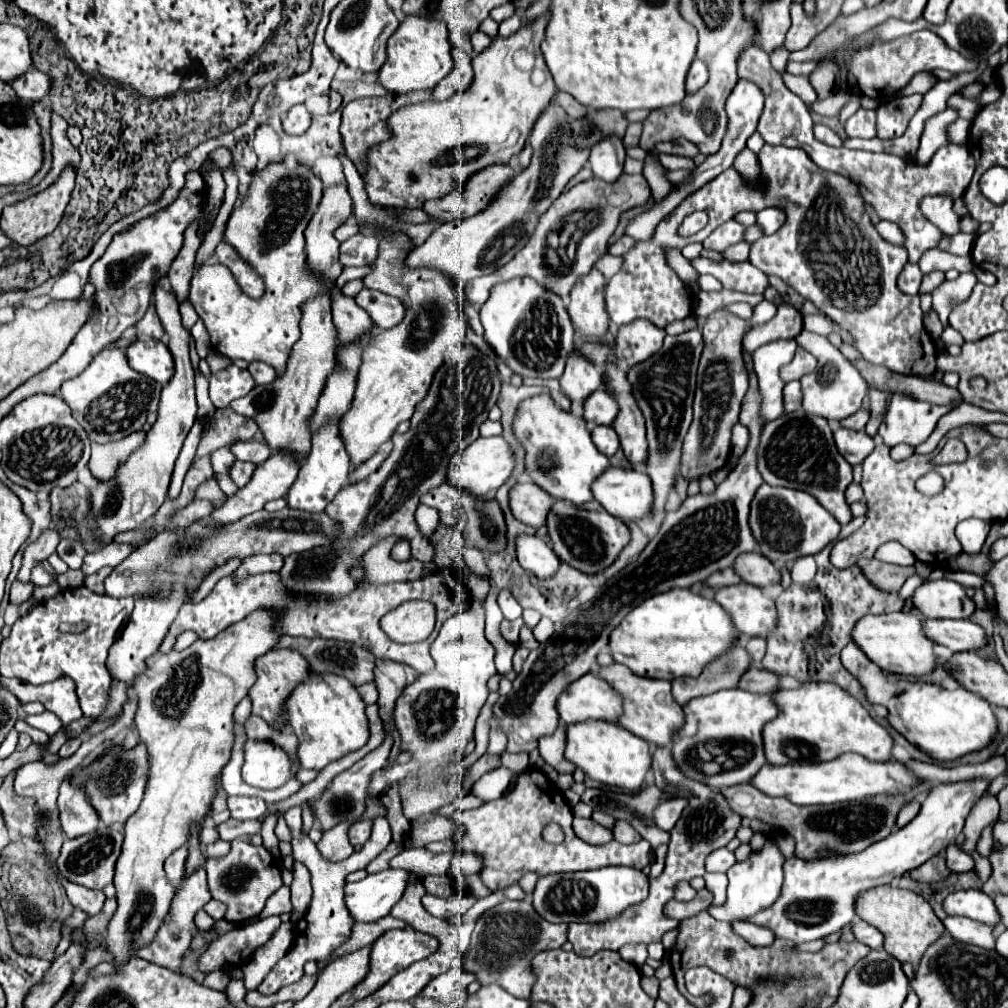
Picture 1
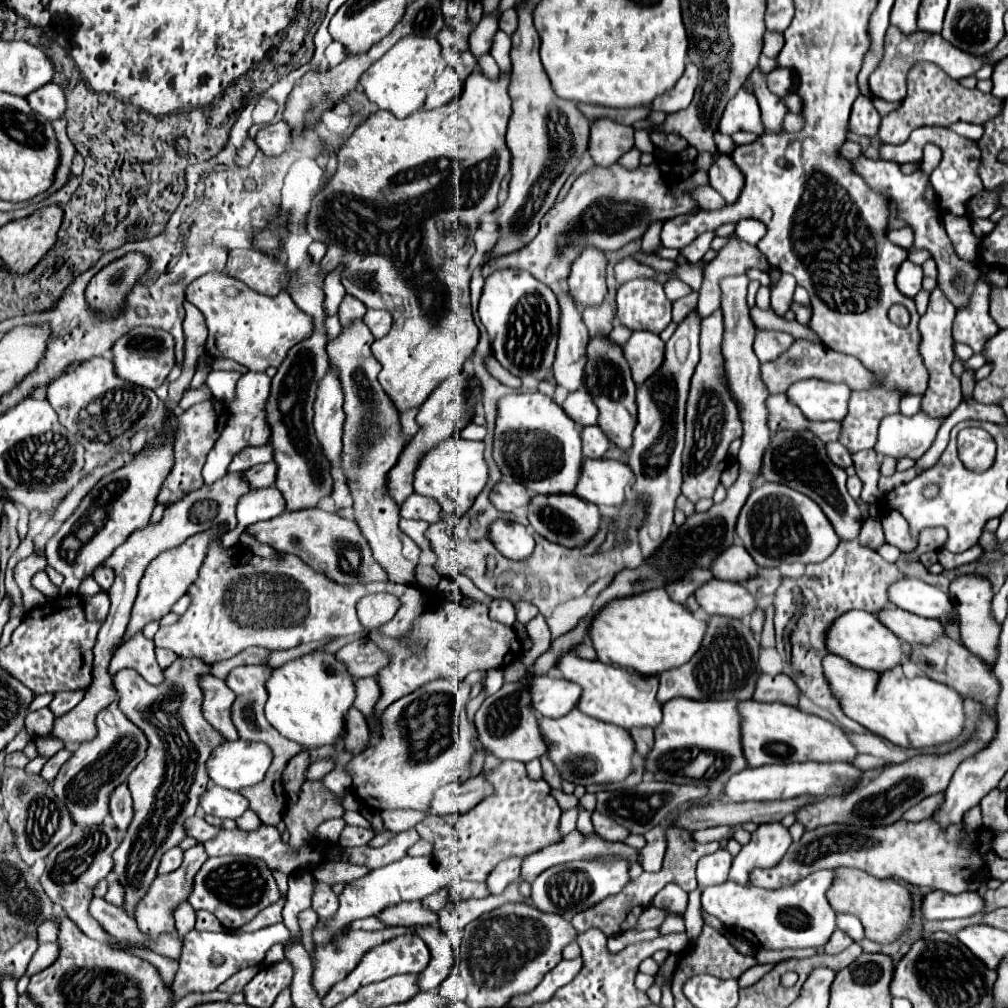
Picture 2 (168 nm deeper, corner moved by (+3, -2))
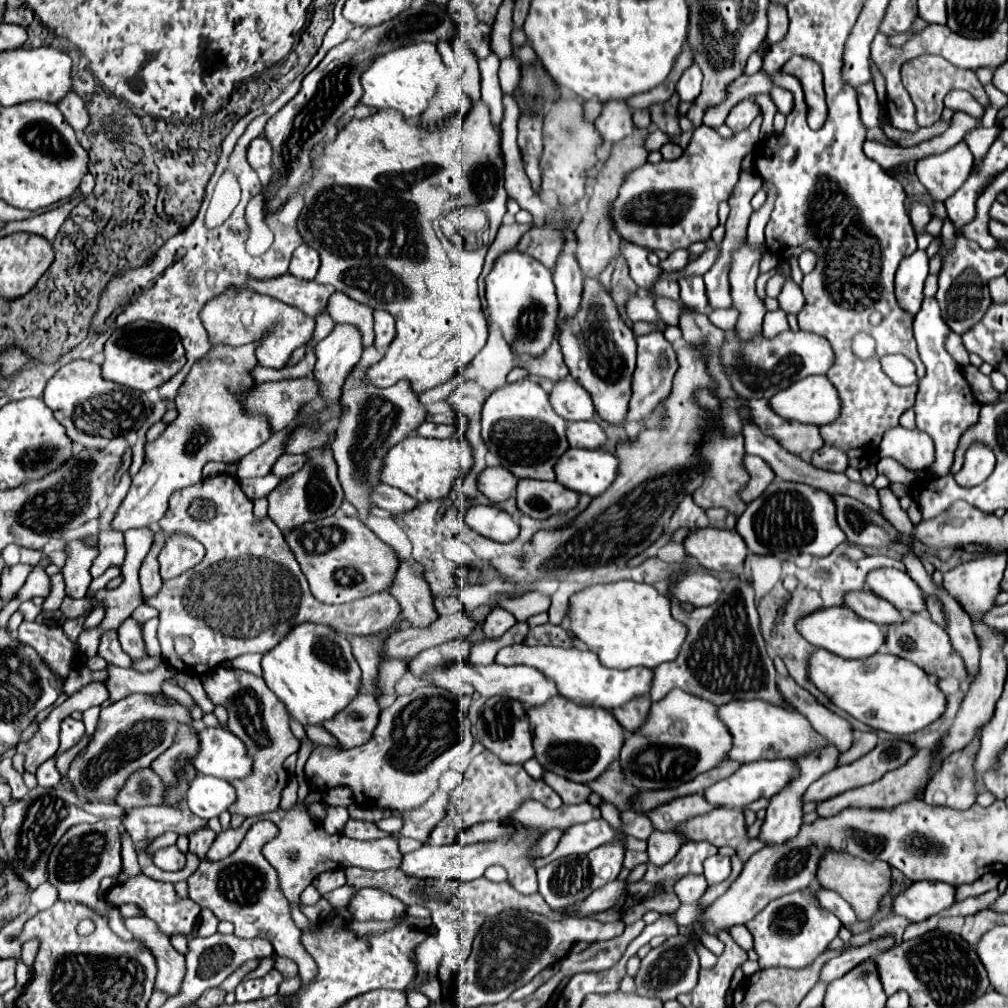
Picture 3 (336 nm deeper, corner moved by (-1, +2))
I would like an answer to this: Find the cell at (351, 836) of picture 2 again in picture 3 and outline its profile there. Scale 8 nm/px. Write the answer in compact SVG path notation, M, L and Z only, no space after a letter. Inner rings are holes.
M348 819L348 823L344 825L342 833L346 837L352 837L352 839L380 839L388 833L380 831L374 823L368 823L368 821L356 821L356 819Z

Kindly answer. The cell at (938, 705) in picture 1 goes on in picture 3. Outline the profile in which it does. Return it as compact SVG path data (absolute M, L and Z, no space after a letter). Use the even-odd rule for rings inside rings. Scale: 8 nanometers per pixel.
M816 649L808 659L810 681L832 699L832 703L872 729L910 735L936 721L946 709L946 697L936 681L914 663L878 653L868 659L844 659L826 649Z

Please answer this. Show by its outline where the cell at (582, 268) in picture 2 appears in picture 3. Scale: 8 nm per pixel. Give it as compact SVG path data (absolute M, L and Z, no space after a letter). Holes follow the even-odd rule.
M636 127L632 139L624 139L624 143L612 143L606 163L596 173L588 209L576 229L576 235L578 235L576 257L578 257L578 263L584 271L584 275L588 275L588 277L600 275L602 269L620 253L620 235L612 227L612 219L608 219L608 211L612 211L612 199L616 199L620 183L624 183L624 175L628 175L628 171L632 171L632 167L640 167L640 163L646 163L646 159L648 159L650 151L644 147L644 135L646 135L646 131Z

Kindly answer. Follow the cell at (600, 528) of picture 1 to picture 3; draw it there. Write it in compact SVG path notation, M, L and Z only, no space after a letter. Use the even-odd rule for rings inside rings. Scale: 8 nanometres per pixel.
M520 479L516 487L518 509L532 519L548 519L548 515L572 509L578 495L560 483L544 483L536 479Z

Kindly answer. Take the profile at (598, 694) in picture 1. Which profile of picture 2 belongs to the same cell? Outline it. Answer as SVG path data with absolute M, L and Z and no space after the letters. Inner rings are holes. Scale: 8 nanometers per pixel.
M542 675L534 677L532 683L532 705L542 717L568 715L580 703L580 687L568 679Z

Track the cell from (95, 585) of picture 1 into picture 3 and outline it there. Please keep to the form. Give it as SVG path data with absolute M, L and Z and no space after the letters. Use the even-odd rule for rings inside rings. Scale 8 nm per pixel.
M74 619L74 621L66 621L64 623L64 627L62 627L62 631L64 631L64 635L74 643L74 647L76 647L76 651L80 653L80 649L78 649L78 635L80 635L80 631L82 631L82 625L84 625L84 619L80 621L80 619Z

